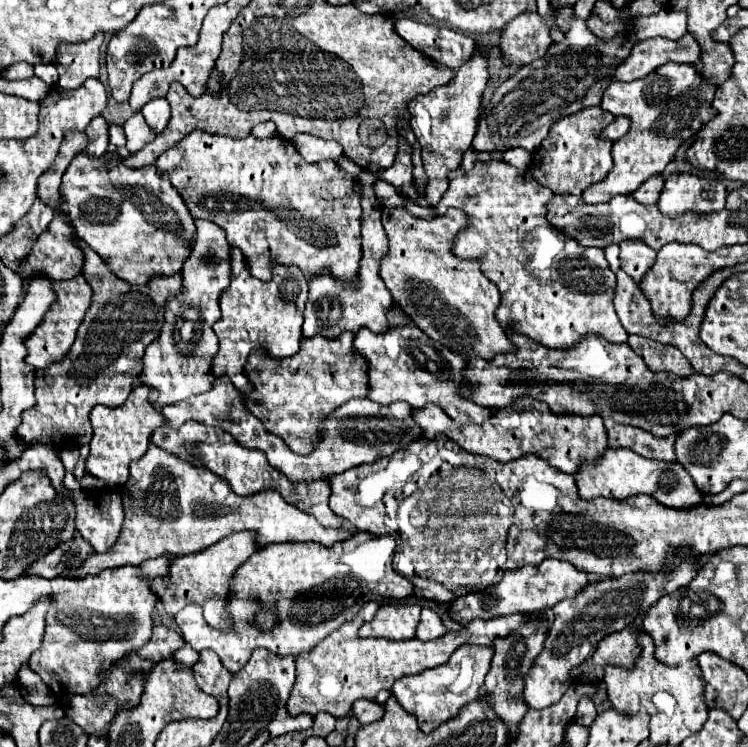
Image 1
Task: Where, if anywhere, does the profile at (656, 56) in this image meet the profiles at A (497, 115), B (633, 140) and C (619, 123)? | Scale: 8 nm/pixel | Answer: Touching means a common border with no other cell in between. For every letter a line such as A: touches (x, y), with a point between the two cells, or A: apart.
A: touches (640, 40)
B: touches (655, 68)
C: apart

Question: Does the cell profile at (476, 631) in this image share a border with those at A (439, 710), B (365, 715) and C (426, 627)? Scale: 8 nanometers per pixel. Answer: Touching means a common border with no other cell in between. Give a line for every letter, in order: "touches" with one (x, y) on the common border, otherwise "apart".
A: touches (440, 664)
B: touches (361, 698)
C: touches (429, 640)

